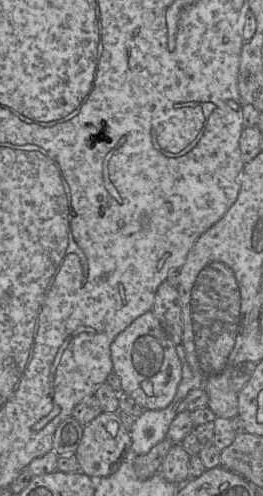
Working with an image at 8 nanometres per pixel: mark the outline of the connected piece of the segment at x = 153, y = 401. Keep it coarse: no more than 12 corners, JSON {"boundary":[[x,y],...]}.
{"boundary":[[151,311],[111,344],[123,392],[164,409],[182,378],[176,345]]}

